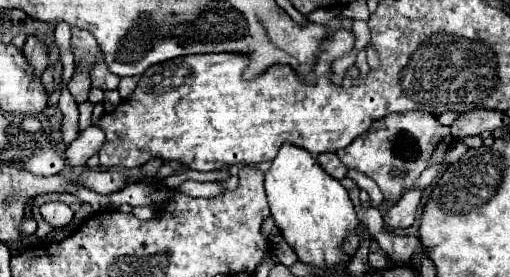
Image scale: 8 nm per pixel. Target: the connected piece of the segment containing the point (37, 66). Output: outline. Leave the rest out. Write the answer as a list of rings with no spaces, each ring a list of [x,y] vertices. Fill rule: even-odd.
[[[28,36],[24,48],[22,48],[22,54],[26,58],[26,62],[32,66],[32,72],[36,76],[42,76],[42,72],[46,70],[48,66],[48,54],[46,54],[46,48],[34,38],[34,36]]]

